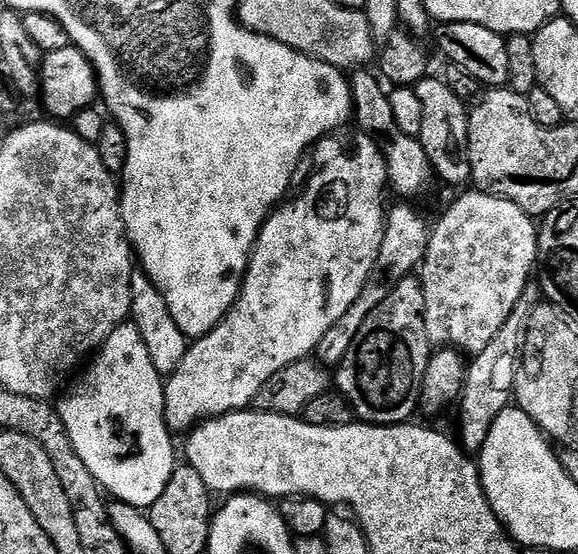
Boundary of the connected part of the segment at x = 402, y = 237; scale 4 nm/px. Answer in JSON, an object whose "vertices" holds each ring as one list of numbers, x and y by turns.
{"vertices":[[395,204,399,205,393,206,392,209,390,206,389,212,386,214,377,263,373,263,373,271,369,271,369,279,365,283,365,287,361,287,361,295,357,295,353,307,349,307,349,311,345,311,345,315,341,315,341,319,337,319,337,323,333,323,333,327,329,327,329,331,315,348,314,356,324,367,337,367,342,363,345,359,345,351,349,351,353,339,357,339,357,331,361,331,361,323,365,323,367,316,373,311,377,311,377,307,381,307,381,303,385,303,385,299,389,299,389,291,393,291,393,287,397,287,397,283,412,276,423,264,423,257,427,254,427,244,431,238,432,226,429,221,427,225,426,219,411,206,414,204]]}

